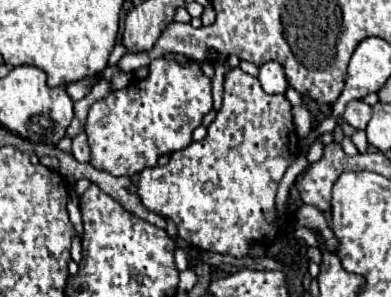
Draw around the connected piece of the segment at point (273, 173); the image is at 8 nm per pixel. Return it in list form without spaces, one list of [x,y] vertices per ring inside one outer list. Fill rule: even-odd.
[[[234,68],[224,78],[224,104],[216,114],[216,120],[208,126],[208,136],[174,152],[166,166],[146,168],[138,180],[138,198],[150,212],[172,220],[180,238],[190,246],[242,258],[248,254],[252,242],[274,240],[288,222],[288,216],[282,220],[276,216],[274,204],[278,184],[286,168],[298,156],[298,152],[288,152],[288,126],[292,126],[292,106],[286,96],[266,94],[254,76]],[[206,182],[212,184],[212,190],[208,192]]]

